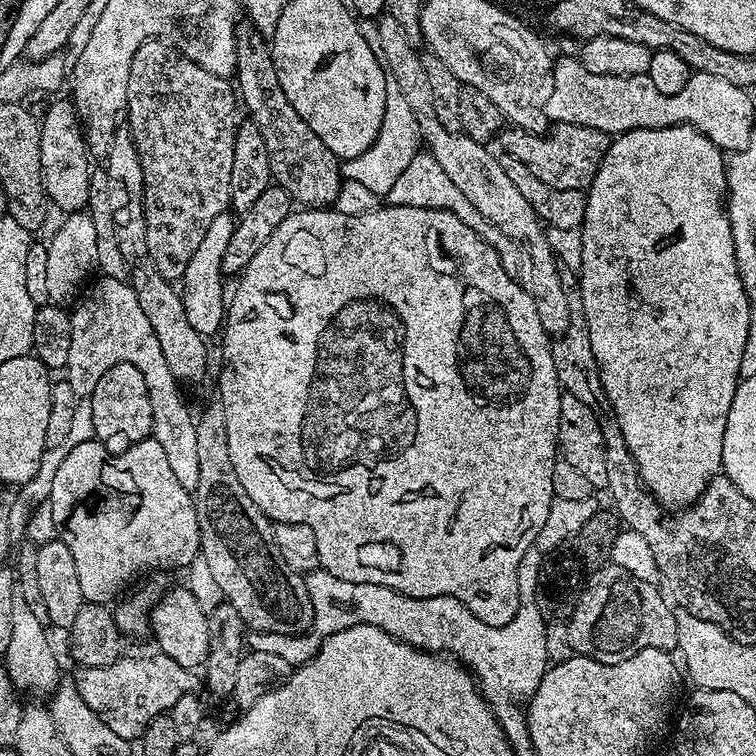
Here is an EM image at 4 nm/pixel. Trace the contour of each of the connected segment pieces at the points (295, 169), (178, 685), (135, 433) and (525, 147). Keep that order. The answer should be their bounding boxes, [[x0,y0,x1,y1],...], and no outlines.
[[236,33,342,210],[74,654,193,742],[90,362,152,446],[503,126,609,190]]

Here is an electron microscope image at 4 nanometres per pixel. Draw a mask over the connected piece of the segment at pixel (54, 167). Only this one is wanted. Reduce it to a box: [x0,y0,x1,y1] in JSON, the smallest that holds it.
[40,99,90,214]

